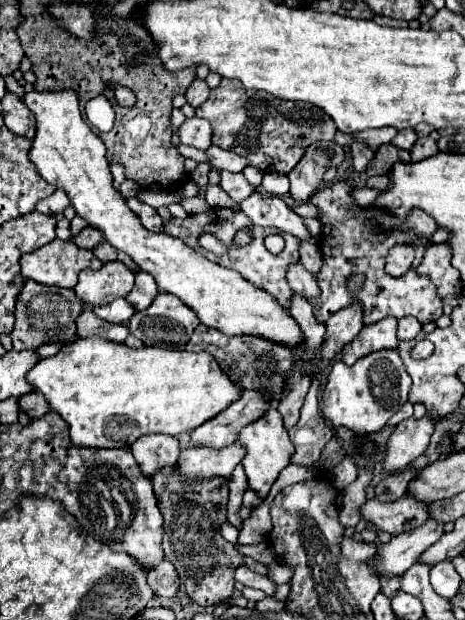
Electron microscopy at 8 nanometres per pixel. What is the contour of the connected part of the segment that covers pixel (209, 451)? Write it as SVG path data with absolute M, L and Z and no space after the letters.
M231 443L223 449L213 449L205 445L193 445L183 449L179 455L179 469L187 477L231 477L233 469L241 463L245 451L239 443Z

